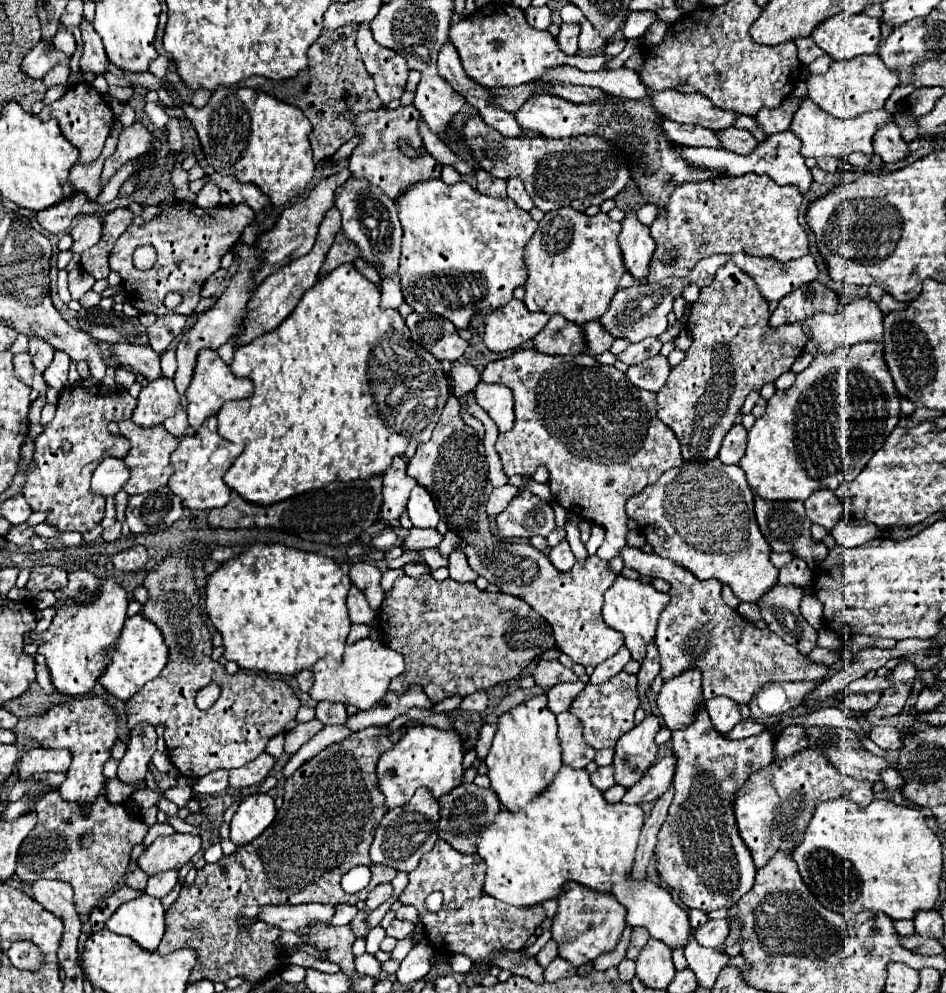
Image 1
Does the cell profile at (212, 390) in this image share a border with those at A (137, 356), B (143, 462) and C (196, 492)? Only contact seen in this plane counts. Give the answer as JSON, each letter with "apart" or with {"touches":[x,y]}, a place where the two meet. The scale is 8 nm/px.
{"A":"apart","B":"apart","C":{"touches":[205,421]}}

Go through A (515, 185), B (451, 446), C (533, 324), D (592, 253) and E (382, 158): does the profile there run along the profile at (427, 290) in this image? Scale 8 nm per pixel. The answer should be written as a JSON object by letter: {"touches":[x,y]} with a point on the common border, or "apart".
{"A":{"touches":[516,205]},"B":"apart","C":{"touches":[504,304]},"D":{"touches":[524,253]},"E":{"touches":[416,182]}}

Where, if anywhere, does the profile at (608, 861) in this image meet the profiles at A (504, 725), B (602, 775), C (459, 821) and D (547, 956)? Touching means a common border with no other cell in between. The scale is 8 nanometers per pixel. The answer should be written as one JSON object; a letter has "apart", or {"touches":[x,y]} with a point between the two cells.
{"A":{"touches":[535,797]},"B":{"touches":[593,784]},"C":{"touches":[486,829]},"D":"apart"}

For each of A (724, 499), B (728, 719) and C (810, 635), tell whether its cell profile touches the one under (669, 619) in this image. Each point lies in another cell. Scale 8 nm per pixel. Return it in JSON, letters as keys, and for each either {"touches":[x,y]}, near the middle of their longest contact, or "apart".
{"A":{"touches":[687,569]},"B":{"touches":[725,696]},"C":{"touches":[786,642]}}

